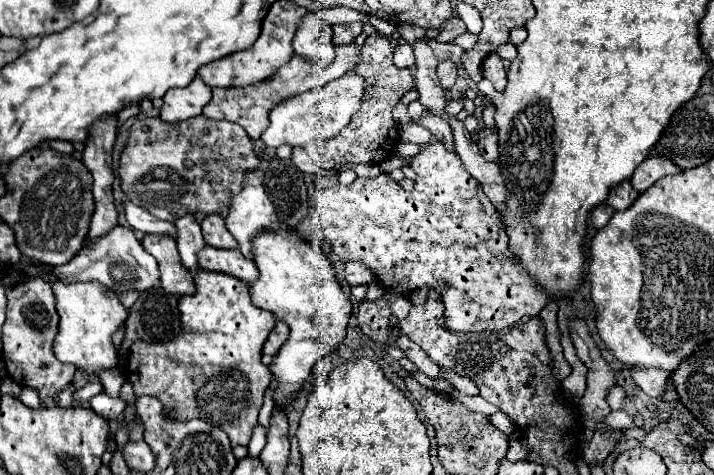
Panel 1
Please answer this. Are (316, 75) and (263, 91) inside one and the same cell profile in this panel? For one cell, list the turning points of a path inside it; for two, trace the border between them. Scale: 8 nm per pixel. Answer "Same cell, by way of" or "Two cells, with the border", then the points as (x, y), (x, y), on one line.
Same cell, by way of (298, 83)

